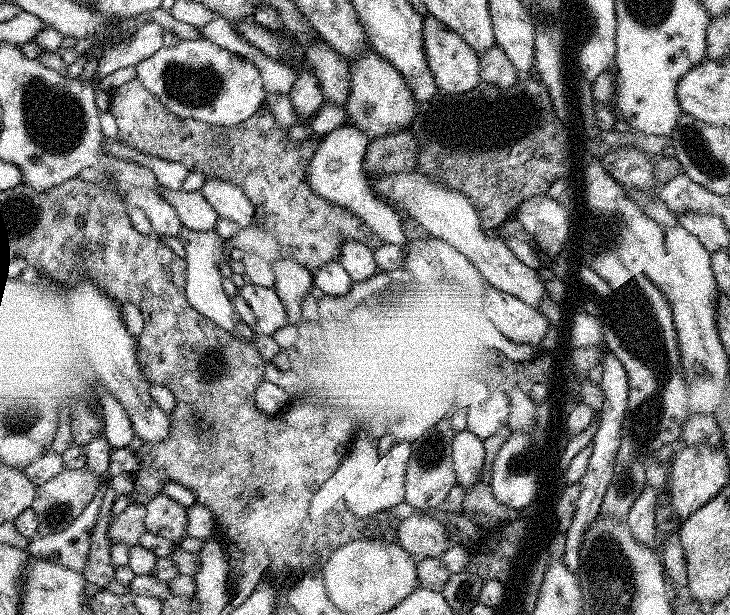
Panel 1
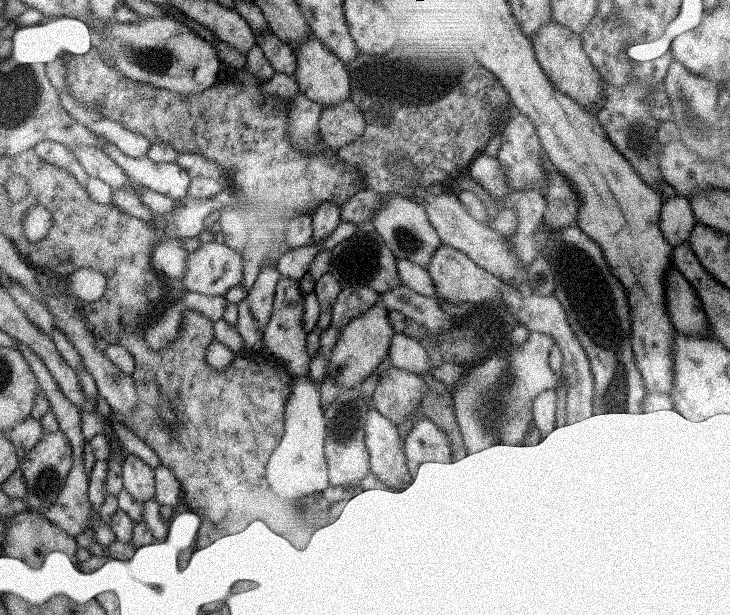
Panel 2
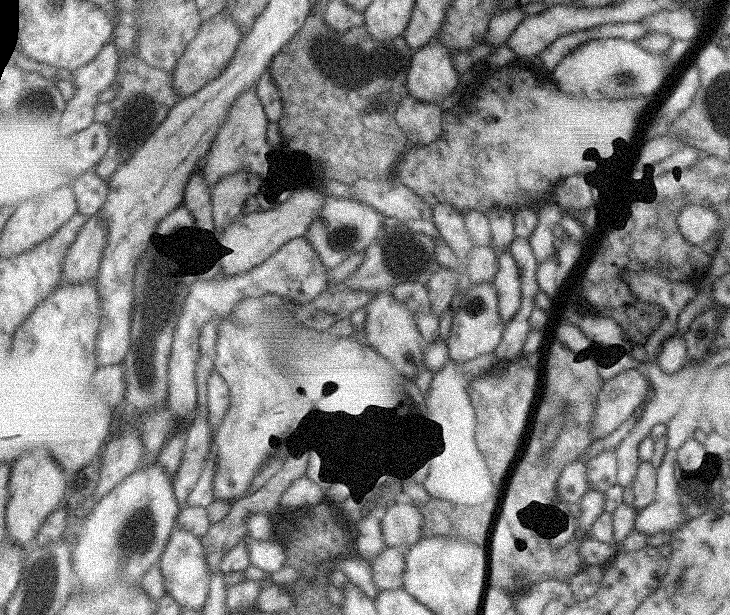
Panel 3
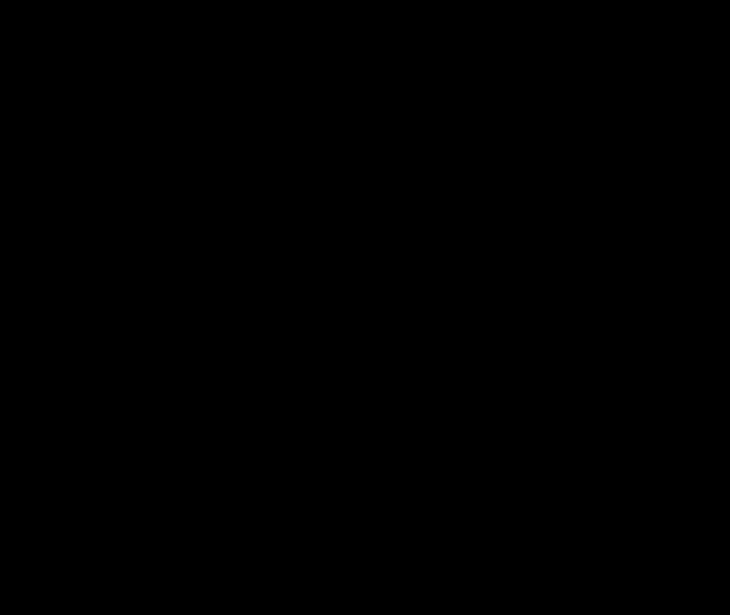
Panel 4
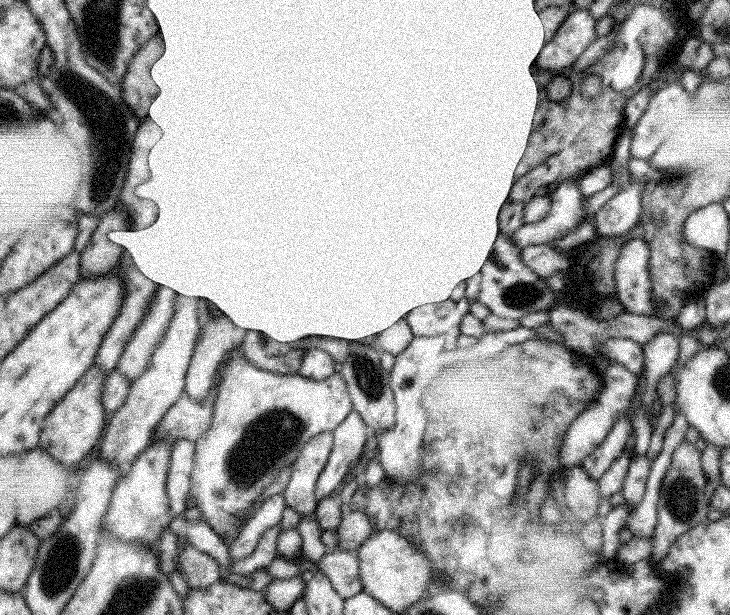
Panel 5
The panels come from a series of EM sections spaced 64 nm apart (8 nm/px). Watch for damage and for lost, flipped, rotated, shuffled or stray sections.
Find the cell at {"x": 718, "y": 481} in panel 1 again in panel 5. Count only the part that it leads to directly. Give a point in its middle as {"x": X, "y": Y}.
{"x": 69, "y": 433}

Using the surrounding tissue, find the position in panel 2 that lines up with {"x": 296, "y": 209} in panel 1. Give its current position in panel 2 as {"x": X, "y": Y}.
{"x": 276, "y": 169}

